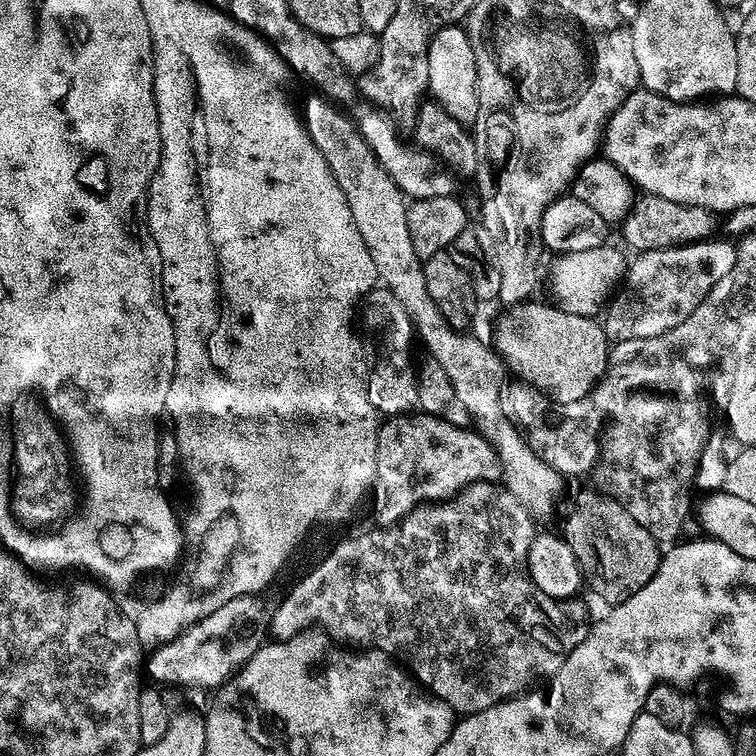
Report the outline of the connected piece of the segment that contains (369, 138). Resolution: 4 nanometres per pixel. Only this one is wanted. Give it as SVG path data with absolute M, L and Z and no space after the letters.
M368 111L372 112L366 113L361 120L358 120L360 133L364 135L364 140L370 146L370 150L374 150L374 154L380 165L386 170L386 174L390 174L390 178L394 178L394 182L405 197L421 200L422 198L453 195L453 177L441 167L435 156L429 155L426 151L417 150L411 143L403 144L396 137L397 125L383 111Z

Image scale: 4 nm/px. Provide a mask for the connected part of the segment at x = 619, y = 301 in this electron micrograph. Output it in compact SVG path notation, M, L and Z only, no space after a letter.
M728 238L716 239L633 255L618 291L602 312L604 332L609 341L654 338L678 326L682 318L690 318L715 284L730 274L730 266L736 261L736 244Z

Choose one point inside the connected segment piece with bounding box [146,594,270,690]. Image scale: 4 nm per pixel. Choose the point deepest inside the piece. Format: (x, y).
(206, 654)

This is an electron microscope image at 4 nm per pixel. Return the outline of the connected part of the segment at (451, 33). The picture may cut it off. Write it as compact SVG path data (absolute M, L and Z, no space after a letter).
M449 26L438 30L432 36L428 47L428 61L430 62L430 82L428 92L435 103L450 114L459 124L475 125L478 118L478 66L474 58L474 46L468 39L468 33L460 26Z

